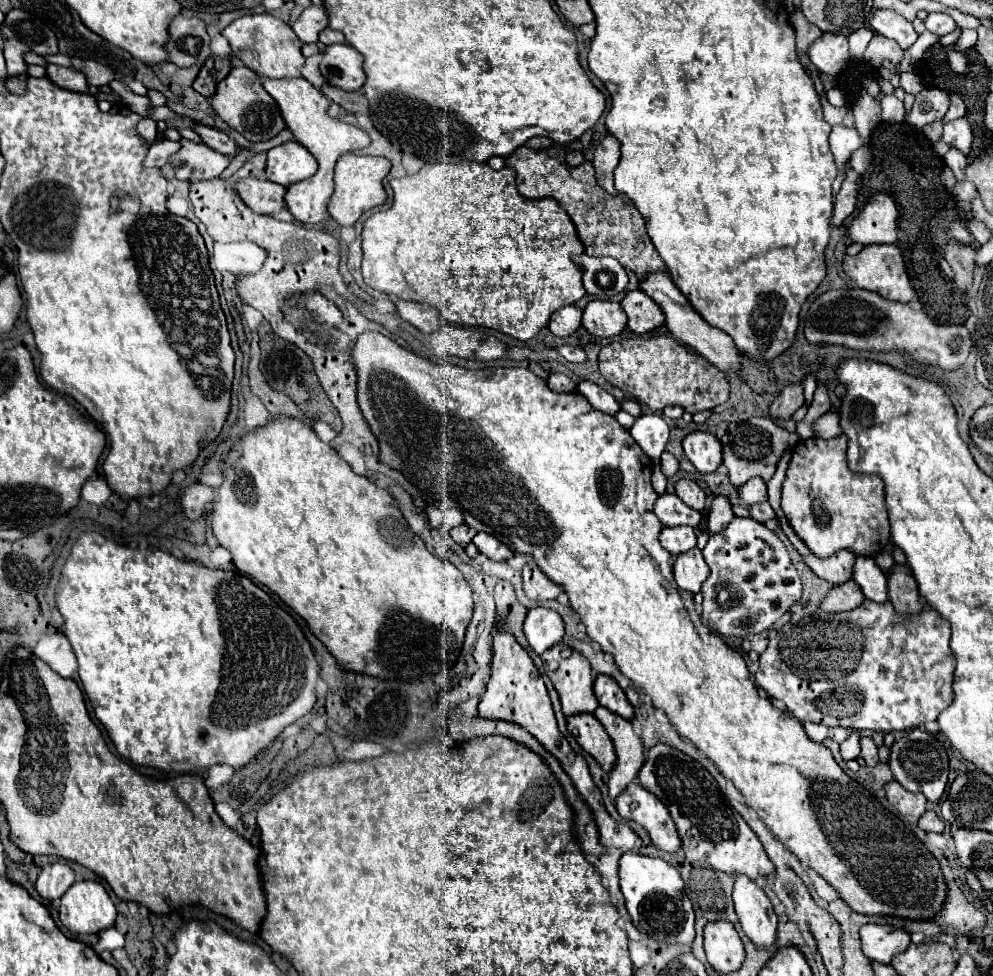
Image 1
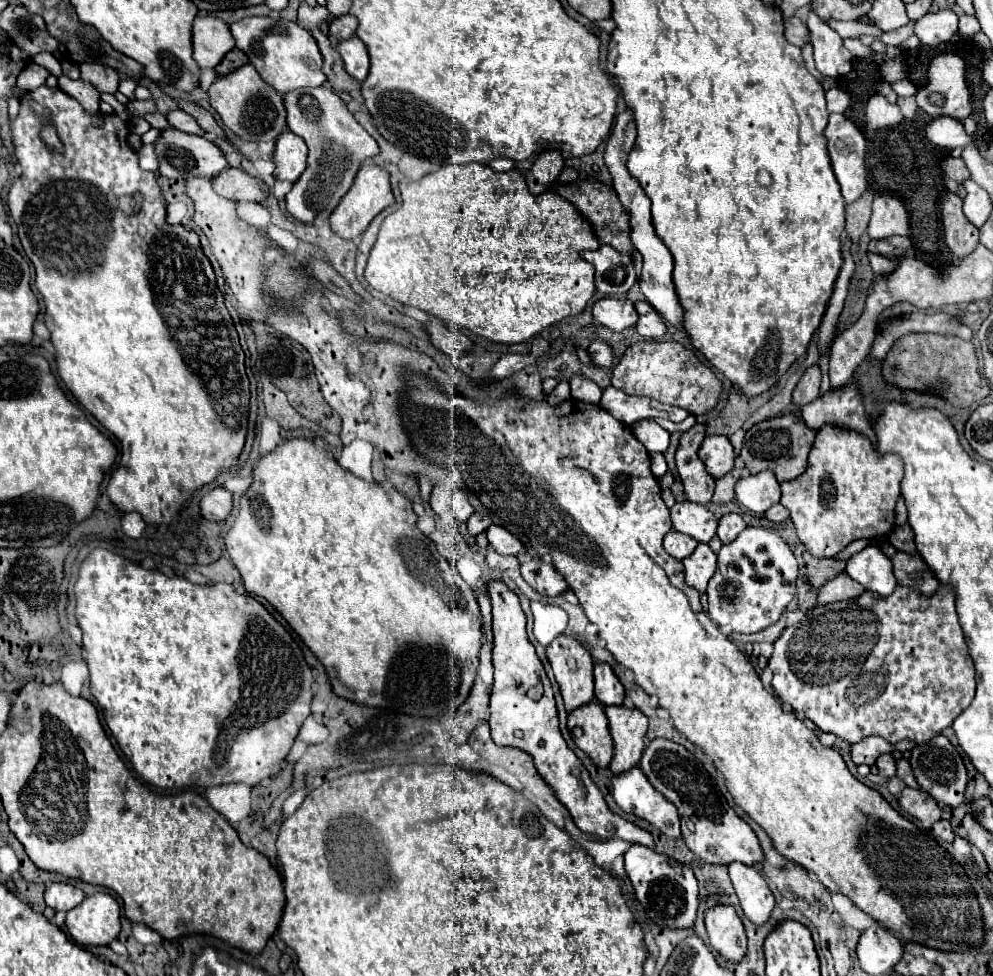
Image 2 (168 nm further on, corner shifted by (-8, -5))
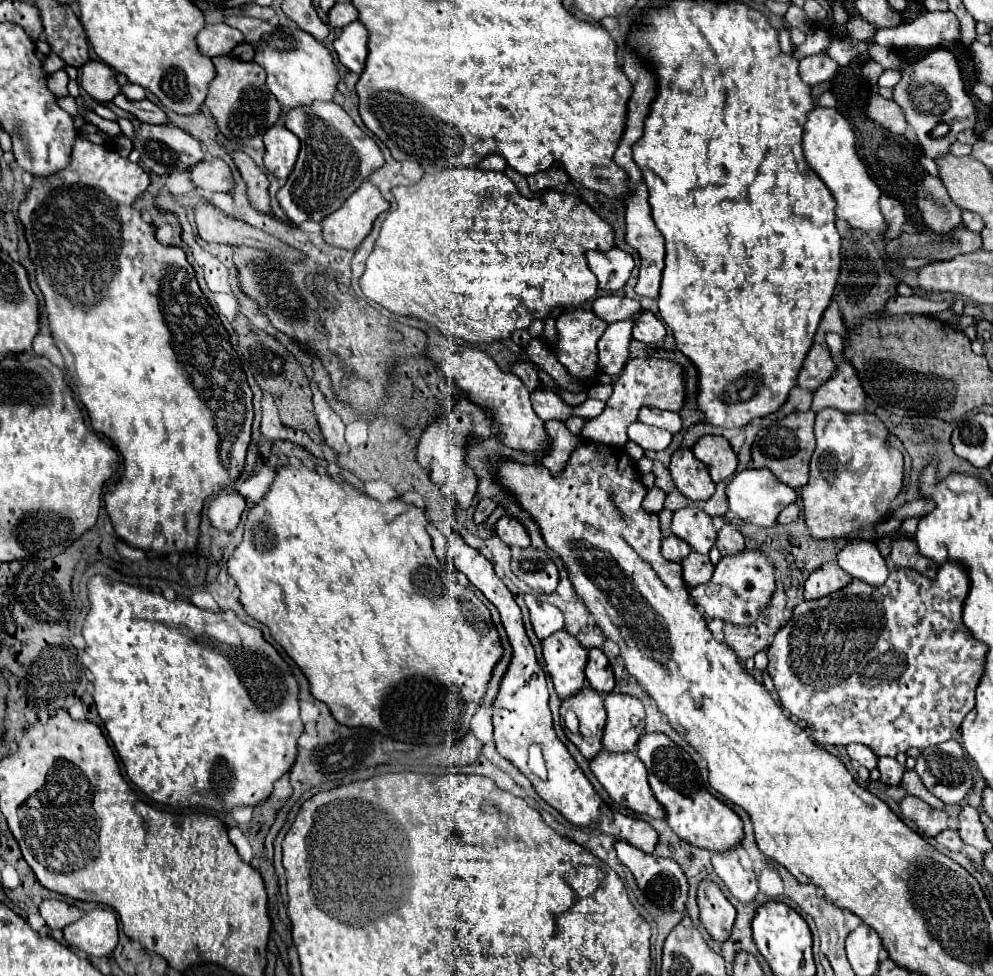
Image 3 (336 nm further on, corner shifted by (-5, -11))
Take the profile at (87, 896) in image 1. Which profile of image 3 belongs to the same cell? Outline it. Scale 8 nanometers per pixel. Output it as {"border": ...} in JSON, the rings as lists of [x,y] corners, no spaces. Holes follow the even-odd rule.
{"border":[[[93,909],[63,929],[69,945],[95,957],[109,957],[117,947],[117,917],[109,909]]]}

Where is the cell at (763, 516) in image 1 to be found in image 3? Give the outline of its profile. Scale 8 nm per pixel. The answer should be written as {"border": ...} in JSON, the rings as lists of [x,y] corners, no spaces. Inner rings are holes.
{"border":[[[791,503],[789,507],[785,507],[783,515],[779,515],[779,517],[777,517],[777,521],[779,521],[779,523],[793,523],[793,521],[797,521],[799,513],[801,513],[799,505],[797,505],[797,503]]]}

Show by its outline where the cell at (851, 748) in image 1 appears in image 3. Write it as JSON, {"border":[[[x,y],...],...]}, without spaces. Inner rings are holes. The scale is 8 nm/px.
{"border":[[[851,743],[851,745],[847,745],[847,755],[849,755],[851,759],[855,759],[859,765],[867,767],[869,771],[877,767],[877,755],[871,753],[869,747],[865,747],[865,745],[861,745],[861,743]]]}

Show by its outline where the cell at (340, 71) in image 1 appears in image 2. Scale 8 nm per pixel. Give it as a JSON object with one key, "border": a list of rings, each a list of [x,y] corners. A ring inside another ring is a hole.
{"border":[[[352,37],[352,39],[346,39],[338,45],[338,53],[342,57],[346,73],[352,79],[356,79],[358,83],[362,83],[368,75],[368,65],[370,65],[366,45],[362,41],[358,41],[358,37]]]}

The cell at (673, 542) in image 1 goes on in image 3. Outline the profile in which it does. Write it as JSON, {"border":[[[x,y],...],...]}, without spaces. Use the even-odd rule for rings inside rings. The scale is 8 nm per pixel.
{"border":[[[675,535],[665,537],[663,543],[661,543],[661,555],[663,555],[665,559],[669,559],[669,561],[681,563],[689,553],[691,553],[691,547],[689,547],[683,539],[679,539],[679,537],[675,537]]]}

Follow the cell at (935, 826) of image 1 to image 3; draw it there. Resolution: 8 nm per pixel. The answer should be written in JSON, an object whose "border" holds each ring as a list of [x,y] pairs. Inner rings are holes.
{"border":[[[951,829],[941,831],[941,833],[935,837],[935,841],[937,841],[939,845],[947,847],[949,851],[961,851],[961,847],[963,847],[963,841],[959,839],[959,833],[957,833],[957,831],[951,831]]]}

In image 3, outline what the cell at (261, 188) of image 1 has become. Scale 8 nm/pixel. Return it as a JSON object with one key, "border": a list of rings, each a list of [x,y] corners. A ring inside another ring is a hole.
{"border":[[[205,159],[203,163],[197,163],[195,167],[191,167],[191,171],[187,173],[191,177],[191,181],[205,189],[205,191],[231,191],[233,189],[233,177],[231,177],[231,169],[227,167],[227,163],[223,159]]]}

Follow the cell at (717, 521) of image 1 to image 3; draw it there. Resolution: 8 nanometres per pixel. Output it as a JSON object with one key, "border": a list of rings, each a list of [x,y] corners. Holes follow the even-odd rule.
{"border":[[[725,523],[717,533],[717,549],[721,551],[721,555],[735,555],[745,549],[745,537],[735,525]]]}

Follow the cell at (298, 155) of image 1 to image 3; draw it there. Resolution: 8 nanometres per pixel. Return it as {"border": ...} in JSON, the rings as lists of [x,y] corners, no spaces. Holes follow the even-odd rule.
{"border":[[[275,123],[263,135],[265,141],[265,167],[277,179],[287,179],[297,161],[299,139],[287,131],[285,125]]]}

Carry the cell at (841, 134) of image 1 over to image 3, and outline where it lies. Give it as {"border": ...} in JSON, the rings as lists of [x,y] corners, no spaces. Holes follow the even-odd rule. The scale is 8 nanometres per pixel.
{"border":[[[815,105],[809,111],[807,123],[803,127],[803,153],[809,167],[817,173],[817,177],[827,185],[833,193],[837,205],[835,215],[847,221],[853,229],[861,229],[865,233],[873,233],[883,237],[887,233],[887,221],[879,211],[879,187],[871,181],[867,167],[857,157],[855,151],[855,133],[847,119],[837,109],[827,109]]]}

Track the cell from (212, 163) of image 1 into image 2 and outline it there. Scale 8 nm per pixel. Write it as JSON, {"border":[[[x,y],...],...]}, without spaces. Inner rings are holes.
{"border":[[[178,129],[162,131],[162,137],[156,141],[156,155],[160,161],[160,175],[170,177],[170,179],[190,179],[190,177],[206,177],[214,179],[216,173],[222,173],[228,169],[228,161],[222,155],[222,151],[208,139],[198,137],[198,135],[188,135]]]}

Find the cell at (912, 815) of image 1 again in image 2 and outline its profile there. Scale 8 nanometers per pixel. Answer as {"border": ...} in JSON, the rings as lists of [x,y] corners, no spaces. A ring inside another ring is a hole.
{"border":[[[906,787],[902,793],[900,793],[900,799],[898,799],[898,805],[904,813],[912,815],[914,819],[918,819],[926,829],[930,829],[936,821],[942,819],[942,811],[938,807],[938,803],[924,791],[920,789],[910,789]]]}

